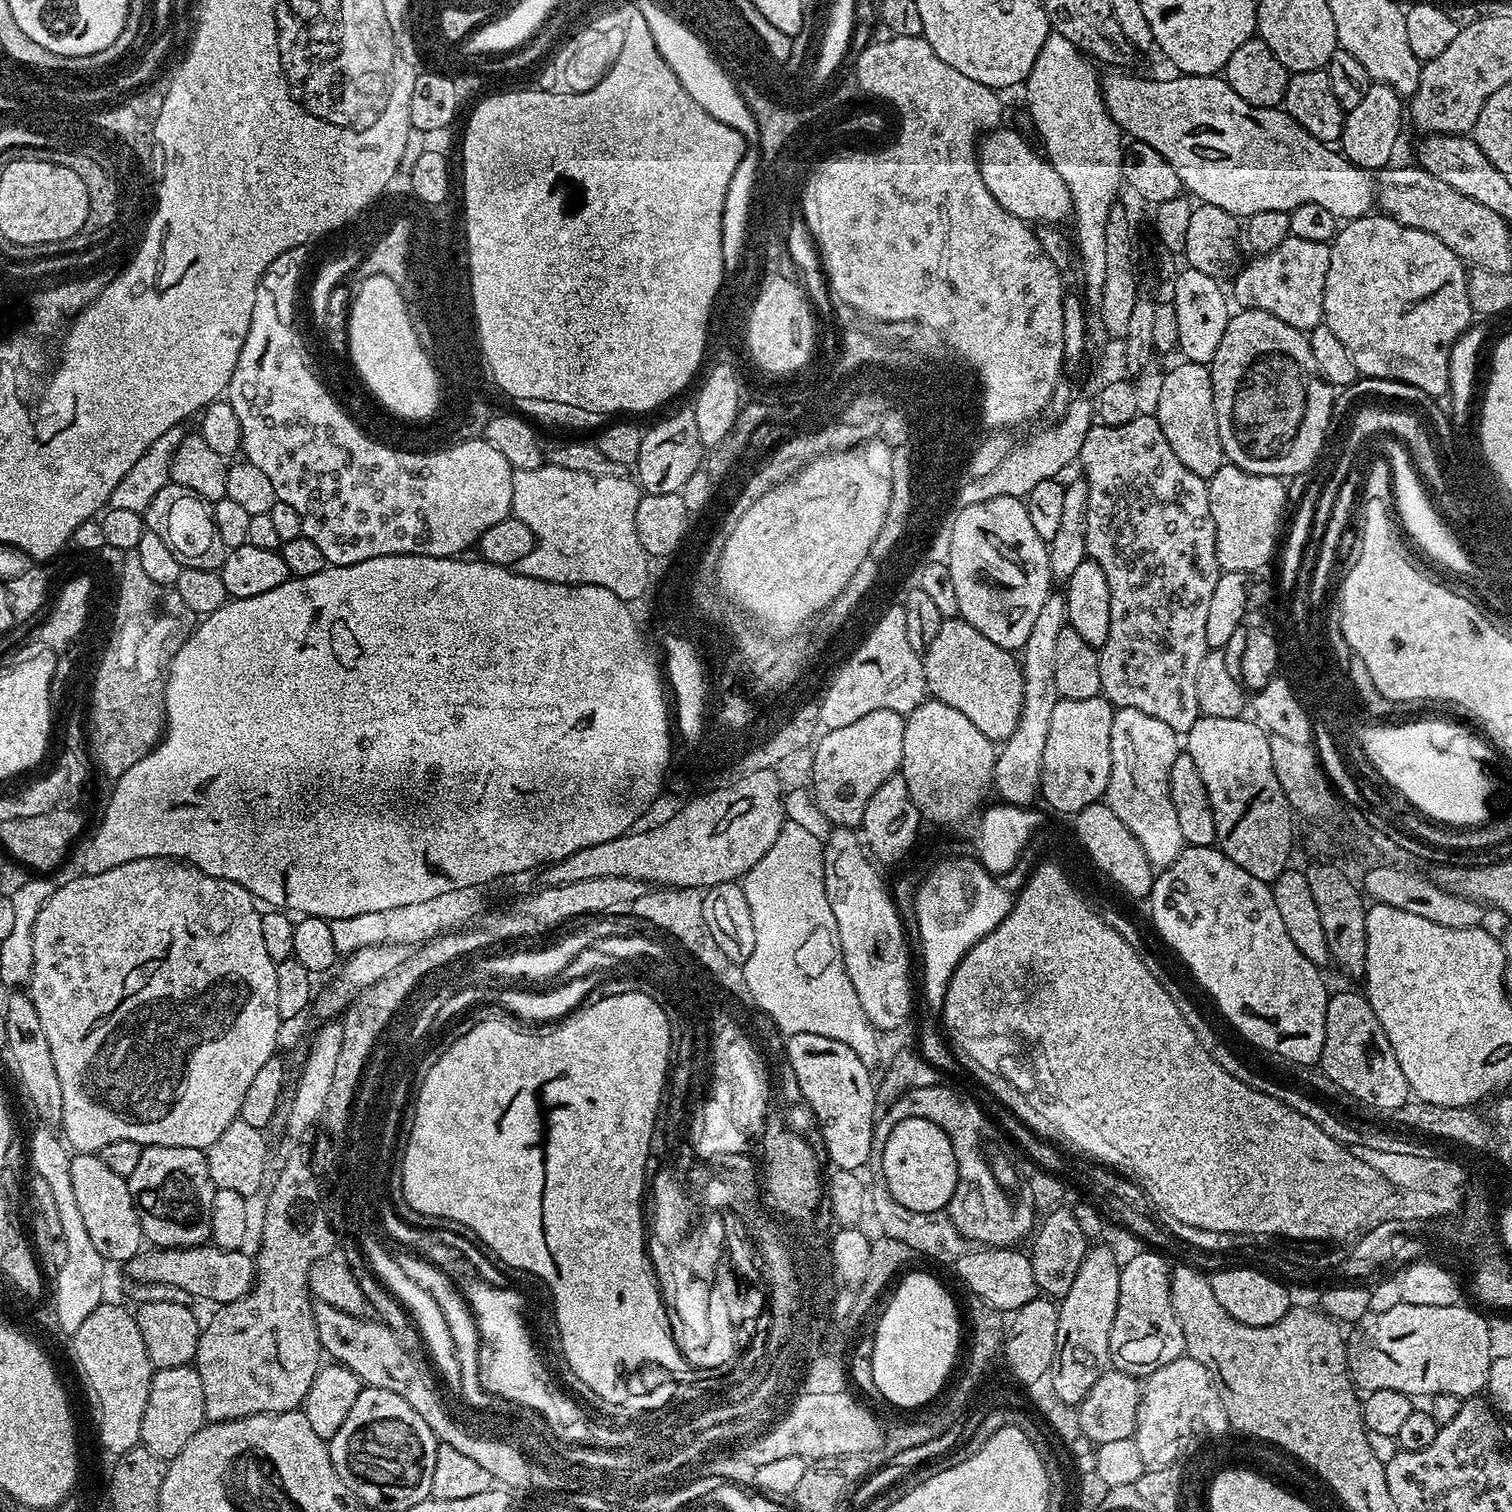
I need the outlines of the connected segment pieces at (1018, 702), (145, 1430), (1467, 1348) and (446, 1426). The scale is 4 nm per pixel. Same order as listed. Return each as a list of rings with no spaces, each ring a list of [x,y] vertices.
[[[944,618],[922,659],[924,682],[935,699],[966,714],[966,718],[970,718],[970,722],[974,722],[974,726],[994,742],[1003,742],[1014,734],[1022,710],[1024,679],[1019,659],[1009,649],[990,642],[990,638],[974,630],[970,622]]]
[[[195,1367],[155,1369],[150,1382],[150,1398],[146,1398],[146,1414],[142,1414],[140,1444],[167,1462],[180,1453],[182,1446],[186,1446],[205,1423],[202,1378],[198,1378]]]
[[[1463,1303],[1454,1306],[1410,1306],[1399,1304],[1390,1310],[1368,1311],[1358,1323],[1351,1325],[1346,1336],[1348,1375],[1361,1393],[1398,1390],[1413,1398],[1431,1398],[1438,1394],[1454,1394],[1461,1398],[1485,1391],[1492,1364],[1487,1319]]]
[[[317,1303],[313,1307],[312,1313],[314,1314],[314,1324],[318,1326],[321,1349],[327,1355],[329,1352],[332,1355],[329,1357],[335,1363],[342,1364],[354,1374],[358,1374],[358,1378],[369,1388],[390,1390],[394,1394],[406,1398],[406,1402],[410,1402],[410,1406],[414,1410],[418,1410],[418,1414],[422,1414],[422,1422],[434,1423],[439,1443],[445,1444],[450,1440],[450,1446],[454,1446],[468,1458],[474,1458],[487,1472],[493,1472],[495,1479],[505,1489],[510,1490],[512,1485],[524,1482],[527,1477],[527,1469],[524,1468],[523,1460],[520,1460],[512,1448],[504,1447],[503,1444],[484,1443],[483,1440],[470,1440],[468,1437],[458,1434],[458,1430],[450,1426],[448,1416],[443,1417],[442,1414],[443,1398],[440,1397],[438,1391],[428,1390],[427,1374],[420,1369],[419,1362],[412,1357],[415,1355],[405,1347],[387,1324],[376,1318],[368,1320],[369,1318],[364,1316],[346,1314],[329,1304]]]

